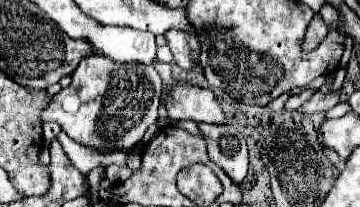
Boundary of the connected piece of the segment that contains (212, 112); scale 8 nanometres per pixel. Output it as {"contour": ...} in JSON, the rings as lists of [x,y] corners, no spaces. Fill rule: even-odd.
{"contour":[[[177,81],[169,89],[167,97],[167,115],[173,121],[191,119],[191,121],[205,121],[205,123],[225,123],[221,105],[217,103],[211,89],[203,89],[185,81]]]}

